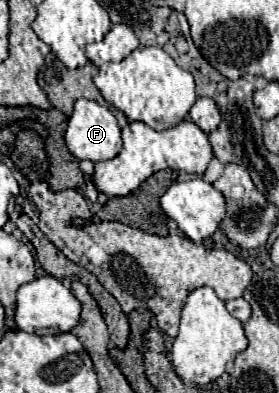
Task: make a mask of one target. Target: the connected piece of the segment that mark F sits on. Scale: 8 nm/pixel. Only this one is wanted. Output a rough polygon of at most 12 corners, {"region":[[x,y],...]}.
{"region":[[78,99],[64,141],[78,159],[112,159],[122,149],[108,107]]}

